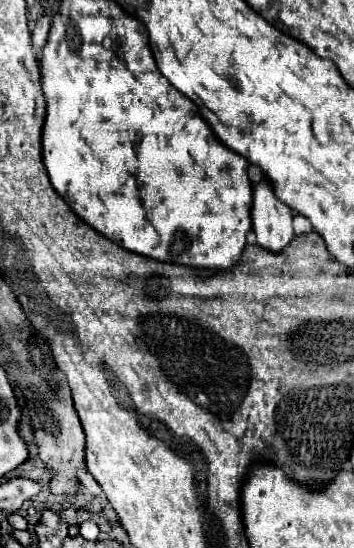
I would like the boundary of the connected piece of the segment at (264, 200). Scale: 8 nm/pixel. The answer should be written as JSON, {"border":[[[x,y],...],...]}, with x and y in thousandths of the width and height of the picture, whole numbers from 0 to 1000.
{"border":[[[754,323],[715,338],[709,403],[715,422],[726,429],[726,447],[771,462],[788,462],[799,451],[811,451],[833,432],[822,400],[828,385],[777,359],[771,338]]]}

